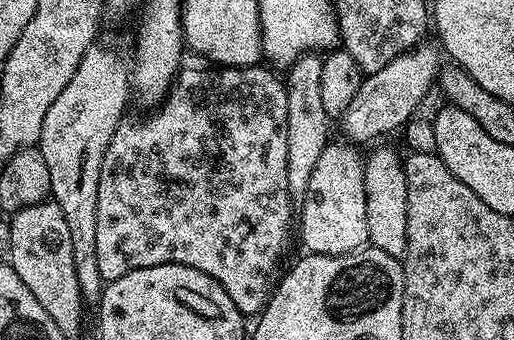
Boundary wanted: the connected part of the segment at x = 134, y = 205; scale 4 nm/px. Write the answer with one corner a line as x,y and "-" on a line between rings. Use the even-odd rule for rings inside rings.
184,67
175,77
167,95
162,97
158,105
160,108
152,116
143,116
140,120
124,119
113,134
105,150
101,178
97,186
97,270
101,270
103,281
110,282
138,268
184,264
209,274
221,287
226,288
239,312
259,314
269,299
269,289
280,271
279,259
287,248
287,239
293,236
293,201
287,192
287,90
284,81
280,77
278,80
270,72
270,67
203,67
207,68

